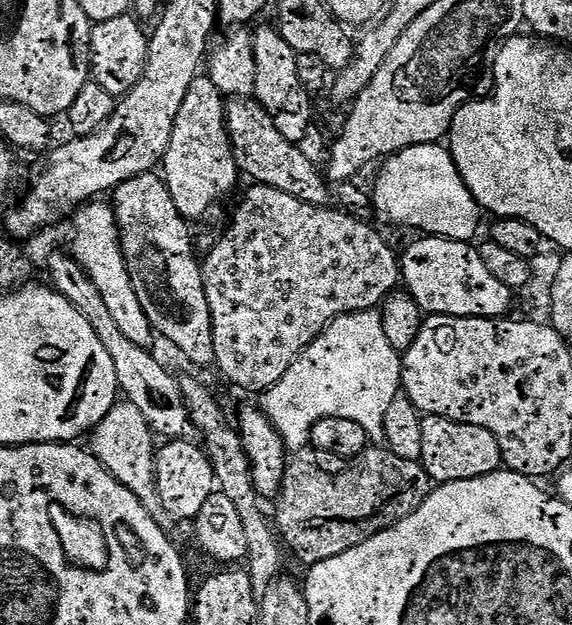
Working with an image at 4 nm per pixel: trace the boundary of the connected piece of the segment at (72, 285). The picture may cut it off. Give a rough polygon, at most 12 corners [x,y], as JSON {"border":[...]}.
{"border":[[71,252],[49,255],[51,288],[114,362],[119,392],[160,439],[194,428],[177,375],[126,339]]}

